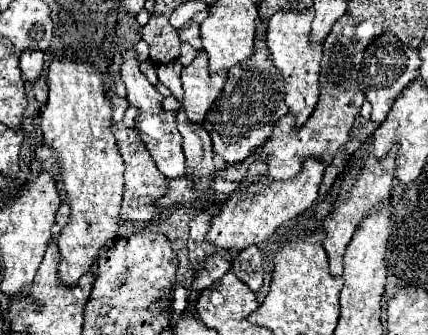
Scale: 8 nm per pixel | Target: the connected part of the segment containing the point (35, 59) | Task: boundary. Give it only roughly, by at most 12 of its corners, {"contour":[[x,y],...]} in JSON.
{"contour":[[43,52],[21,54],[21,72],[35,82],[43,70]]}

